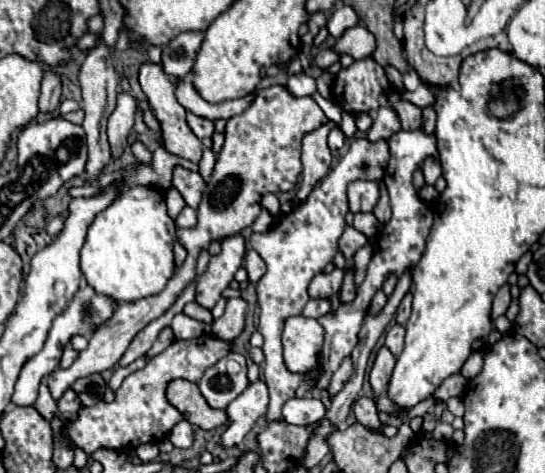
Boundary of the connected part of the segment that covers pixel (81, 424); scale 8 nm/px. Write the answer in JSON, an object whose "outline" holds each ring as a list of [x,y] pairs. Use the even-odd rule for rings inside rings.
{"outline":[[[202,335],[188,341],[174,341],[166,351],[150,359],[142,369],[130,373],[122,387],[116,391],[116,399],[112,403],[96,403],[92,407],[82,407],[78,419],[66,423],[66,439],[74,447],[82,447],[88,455],[106,447],[116,451],[136,449],[142,443],[158,443],[164,439],[170,429],[184,419],[184,415],[170,405],[166,397],[166,387],[174,379],[186,379],[197,383],[204,371],[214,365],[218,359],[226,357],[232,349],[232,341],[218,339],[214,335]]]}

